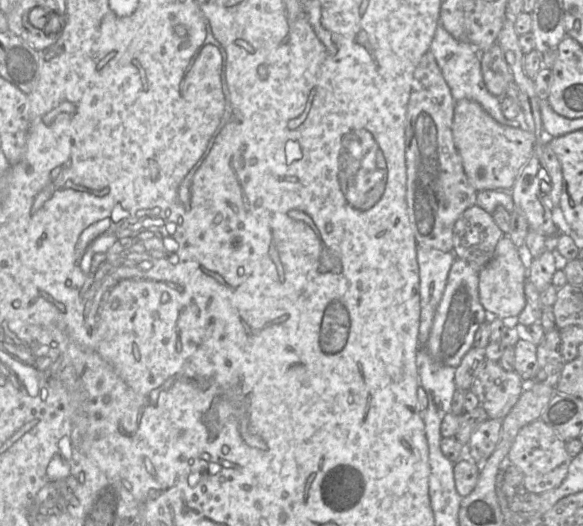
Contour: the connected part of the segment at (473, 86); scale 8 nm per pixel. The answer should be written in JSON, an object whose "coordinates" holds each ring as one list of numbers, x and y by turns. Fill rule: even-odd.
{"coordinates":[[440,23,437,25,429,51,433,54,442,75,448,84,452,97,455,101,468,99,479,103,483,109,498,123,521,128,528,131,524,114,520,112,516,119,508,120,501,111,501,102,492,95,486,88,481,71,481,57,484,52,477,52,473,45,468,41,461,42,455,39]]}

